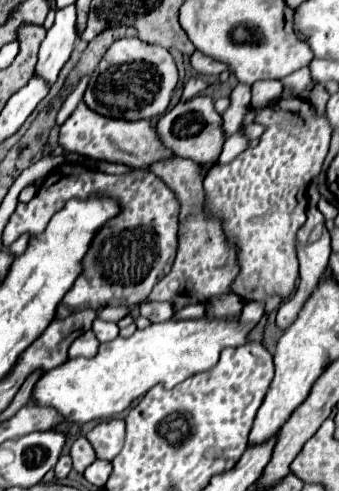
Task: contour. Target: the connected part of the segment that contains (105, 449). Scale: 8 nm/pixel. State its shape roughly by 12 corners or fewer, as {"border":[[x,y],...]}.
{"border":[[122,418],[86,434],[98,458],[112,460],[124,446]]}

